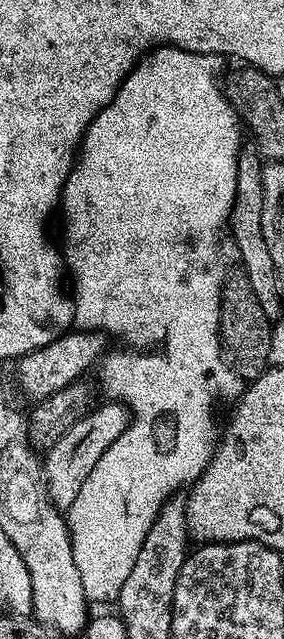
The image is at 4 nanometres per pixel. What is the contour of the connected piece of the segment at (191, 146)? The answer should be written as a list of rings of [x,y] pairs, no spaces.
[[[162,46],[151,51],[150,57],[147,60],[141,61],[136,69],[129,74],[128,79],[120,85],[120,91],[114,96],[114,100],[105,110],[97,114],[96,119],[88,125],[88,130],[84,133],[84,140],[78,147],[78,153],[74,159],[72,171],[68,174],[68,179],[64,185],[64,192],[62,195],[62,210],[64,206],[64,246],[62,242],[62,257],[66,263],[67,273],[70,275],[70,298],[74,303],[74,322],[79,329],[94,330],[103,332],[105,335],[120,338],[121,346],[116,346],[107,351],[101,357],[98,363],[98,371],[100,370],[100,386],[108,393],[109,399],[115,400],[122,406],[128,408],[130,421],[126,432],[122,432],[122,436],[118,436],[118,440],[114,440],[114,444],[110,444],[110,448],[106,448],[106,452],[98,460],[98,464],[94,464],[94,472],[90,472],[90,476],[86,480],[86,484],[82,484],[82,488],[78,492],[78,500],[74,500],[72,509],[67,511],[66,521],[70,527],[72,536],[72,551],[74,552],[74,564],[78,564],[78,576],[82,576],[82,588],[86,592],[89,603],[96,604],[96,602],[110,602],[115,603],[119,596],[119,589],[126,581],[126,576],[129,576],[132,567],[134,567],[134,560],[138,557],[139,549],[142,548],[143,541],[146,540],[147,533],[156,519],[161,506],[168,501],[169,497],[181,488],[187,487],[189,484],[199,478],[200,473],[208,467],[208,461],[212,458],[214,449],[214,438],[212,442],[212,405],[215,404],[219,398],[235,399],[242,390],[242,380],[228,365],[228,359],[224,357],[224,352],[220,344],[220,297],[222,296],[222,288],[224,281],[227,280],[230,271],[239,263],[240,253],[236,247],[236,241],[232,238],[232,232],[228,228],[228,217],[232,211],[234,204],[234,192],[236,191],[236,177],[238,176],[238,160],[240,159],[240,152],[242,143],[240,143],[240,126],[242,130],[242,118],[237,114],[235,106],[232,105],[229,95],[220,91],[220,86],[216,83],[216,73],[220,70],[221,59],[214,54],[195,54],[194,52],[186,52],[179,50],[177,46]]]

